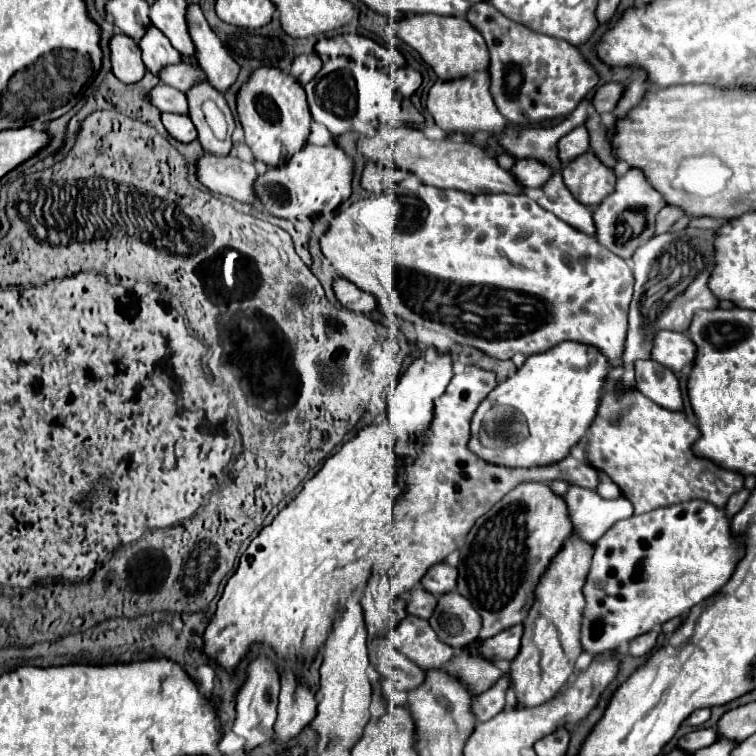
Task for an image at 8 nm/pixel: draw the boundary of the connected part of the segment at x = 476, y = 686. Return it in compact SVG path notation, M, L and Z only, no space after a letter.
M460 652L454 660L450 660L448 672L454 674L470 694L486 692L502 676L502 670L496 668L490 660L466 652Z

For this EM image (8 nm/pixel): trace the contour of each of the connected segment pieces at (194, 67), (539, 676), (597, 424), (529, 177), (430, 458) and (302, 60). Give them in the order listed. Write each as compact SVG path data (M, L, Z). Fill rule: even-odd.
M180 62L180 64L164 68L160 74L160 80L186 92L186 88L194 88L194 84L198 84L198 80L206 80L206 74L202 72L202 66L198 62L196 64Z
M574 530L538 582L534 604L528 612L528 618L524 620L520 652L510 664L510 678L516 690L516 702L522 706L544 704L566 686L570 674L574 672L576 658L582 654L582 608L586 606L582 588L590 572L592 554L594 546L578 538L578 532Z
M608 390L590 426L586 454L594 468L602 468L612 478L622 496L632 502L636 514L692 499L724 508L728 498L744 488L744 476L696 456L692 446L698 436L698 426L686 414L670 412L636 390L622 396Z
M520 158L520 160L516 160L512 174L526 190L532 190L532 188L542 188L542 184L554 174L554 170L548 164L542 164L540 160Z
M472 364L454 374L440 400L434 400L434 420L430 420L430 428L426 428L424 432L426 452L418 456L418 464L398 464L398 456L394 456L394 436L388 424L364 426L336 454L332 454L316 472L316 476L304 484L302 492L284 510L278 512L270 526L260 530L260 534L242 554L238 570L228 580L224 594L218 600L218 610L210 626L206 628L206 654L214 656L218 664L228 672L240 662L252 642L266 642L274 646L276 652L280 652L284 658L308 660L315 658L318 653L323 658L324 640L328 638L328 632L332 628L332 614L340 608L362 608L363 588L367 585L368 578L392 578L394 569L393 565L390 568L390 563L397 558L398 594L406 594L420 582L424 570L442 562L450 552L454 552L458 548L458 538L468 534L474 522L516 484L528 480L568 480L580 486L596 488L596 470L584 466L574 456L566 456L560 462L548 466L506 468L494 466L470 452L468 442L472 414L496 384L498 380L494 372L482 370ZM394 484L400 484L400 494L396 498L393 498ZM352 598L356 598L360 604L350 604Z
M304 54L298 56L298 60L294 60L290 68L290 76L296 78L302 86L306 86L310 80L314 80L314 76L320 70L322 70L322 60L316 54Z

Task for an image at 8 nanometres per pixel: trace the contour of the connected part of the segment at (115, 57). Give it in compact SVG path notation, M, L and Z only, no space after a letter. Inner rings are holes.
M116 34L110 40L110 50L112 50L112 72L118 80L126 84L142 80L142 76L146 74L146 66L142 64L142 52L138 52L138 44L132 38Z

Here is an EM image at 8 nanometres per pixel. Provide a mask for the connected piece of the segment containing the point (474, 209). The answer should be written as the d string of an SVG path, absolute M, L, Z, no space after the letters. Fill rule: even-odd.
M424 184L418 190L404 188L404 192L390 192L390 194L386 192L380 196L370 196L370 198L364 198L364 200L352 204L350 208L346 208L342 214L338 214L332 220L330 230L322 238L322 252L332 262L332 266L336 268L336 272L342 278L350 280L360 290L372 294L378 300L378 304L382 306L382 310L386 312L386 316L398 316L398 318L410 320L412 324L422 324L428 330L432 330L432 326L436 326L438 330L442 328L442 332L450 340L454 340L458 344L474 346L492 358L508 360L516 352L522 352L524 356L532 356L532 354L544 352L564 340L574 340L574 342L596 346L610 360L610 364L614 368L618 368L622 362L620 358L622 358L626 328L628 328L628 306L632 300L632 286L634 286L634 276L632 276L630 266L622 258L614 256L610 250L602 248L602 244L598 244L596 238L586 236L586 234L570 228L566 222L558 220L554 214L540 208L538 202L534 202L526 194L522 194L522 196L520 194L518 196L478 194L476 196L476 194L466 194L466 192L458 192L458 190L442 190L442 188ZM378 236L380 236L380 248L382 248L382 264L370 264L370 260L374 258L374 256L370 256L370 248L374 250L374 242L378 242Z

